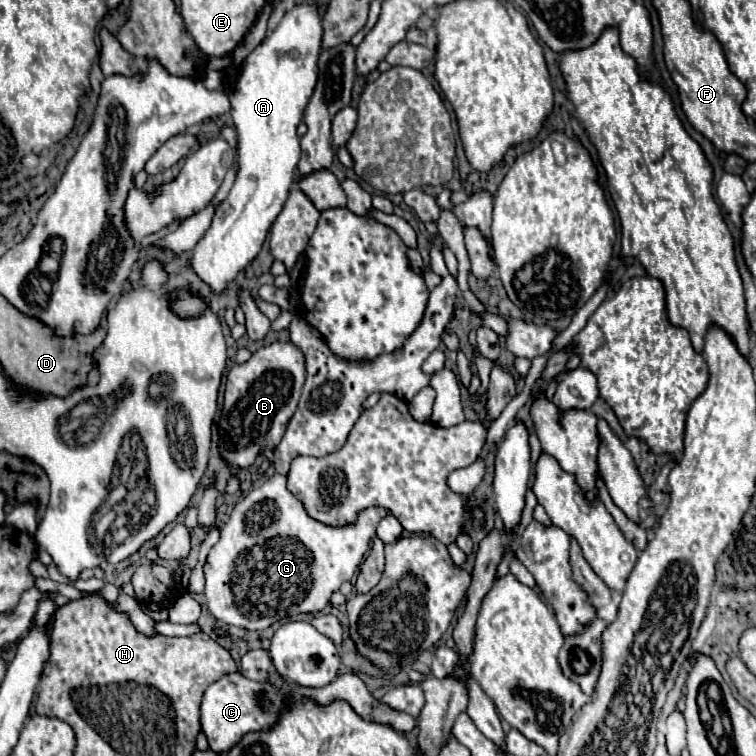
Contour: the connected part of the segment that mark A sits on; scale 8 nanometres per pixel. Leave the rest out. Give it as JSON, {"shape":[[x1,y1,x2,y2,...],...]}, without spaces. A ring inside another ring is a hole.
{"shape":[[311,3,295,5,291,11,285,13,281,23,273,31,273,35,245,57,245,61,241,63,241,75,237,77,237,83,233,83,231,87,231,95,229,95,231,117,239,137,239,151,237,151,239,173,227,199,217,207,217,213,213,217,209,231,201,237,201,241,195,245,191,255,193,271,205,283,209,283,211,289,217,293,221,293,227,287,227,283,233,281,237,273,241,273,261,251,267,231,275,221,275,217,279,215,279,211,283,209,289,189,293,187,297,163,301,157,297,125,301,123,303,111,317,83,317,59,321,49,321,35,323,35,323,29,321,29,321,17,317,13,317,5,311,5]]}

